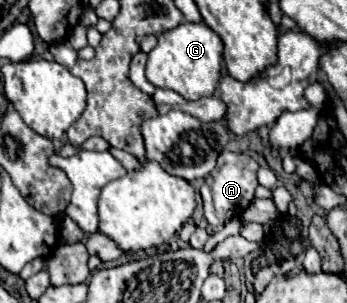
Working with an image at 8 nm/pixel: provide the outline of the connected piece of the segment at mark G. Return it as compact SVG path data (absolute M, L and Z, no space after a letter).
M184 22L158 36L158 44L148 54L146 78L158 88L170 88L186 100L200 100L216 92L216 84L222 76L222 40L204 22Z

